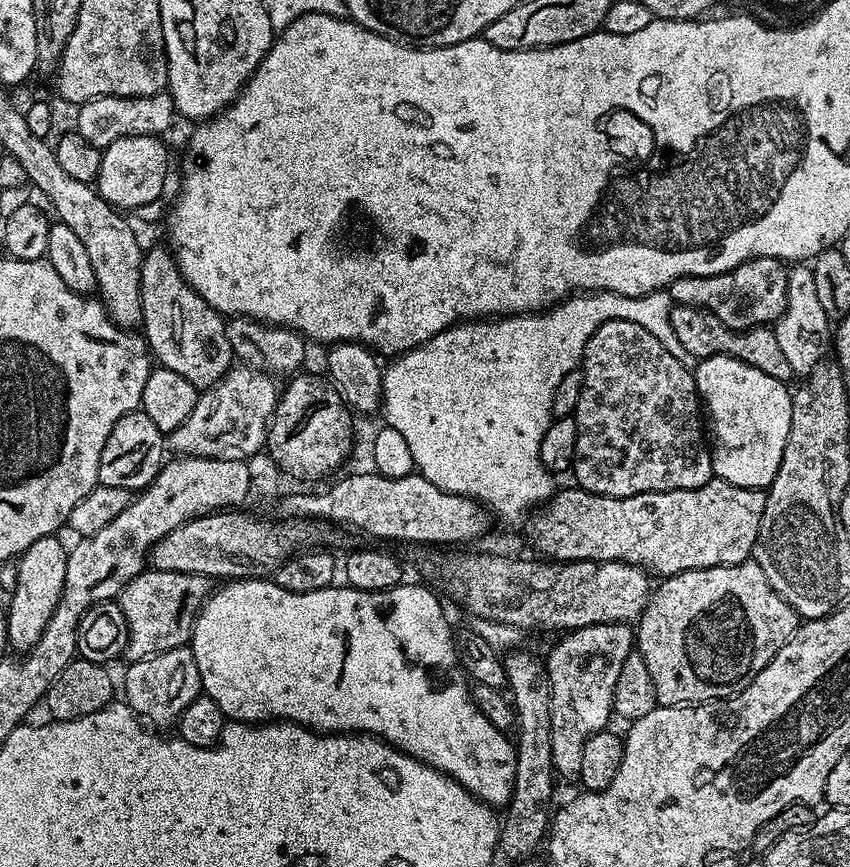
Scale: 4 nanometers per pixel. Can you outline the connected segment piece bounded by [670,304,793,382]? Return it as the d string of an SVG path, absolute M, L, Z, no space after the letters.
M677 304L673 307L670 314L670 326L674 326L674 334L678 337L678 342L682 342L682 346L689 354L694 354L698 358L729 356L762 370L762 374L770 374L770 378L778 378L785 382L793 379L790 361L779 348L778 338L771 327L757 326L743 332L736 332L732 328L727 328L719 318L704 308L695 308L685 304Z

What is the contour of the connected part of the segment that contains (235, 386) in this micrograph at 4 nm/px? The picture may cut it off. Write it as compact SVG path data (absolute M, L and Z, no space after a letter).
M234 366L215 386L199 393L196 399L194 413L186 418L182 426L169 433L169 449L181 455L200 457L224 457L231 459L249 458L248 456L260 451L267 443L268 426L276 410L278 387L267 373L256 368Z

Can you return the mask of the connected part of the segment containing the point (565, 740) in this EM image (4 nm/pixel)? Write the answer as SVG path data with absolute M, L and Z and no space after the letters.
M595 624L585 628L565 631L564 636L546 655L546 671L550 686L550 750L552 770L564 780L579 781L582 770L582 750L595 732L609 727L608 719L613 719L612 703L614 686L618 684L618 674L622 674L622 662L634 651L634 632L627 624Z

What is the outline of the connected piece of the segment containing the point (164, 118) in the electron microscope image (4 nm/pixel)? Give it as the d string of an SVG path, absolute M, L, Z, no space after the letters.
M167 90L153 96L96 96L92 100L85 100L75 112L75 131L80 132L88 142L94 142L94 146L102 150L108 148L110 142L114 142L120 136L160 136L178 120L172 93Z

